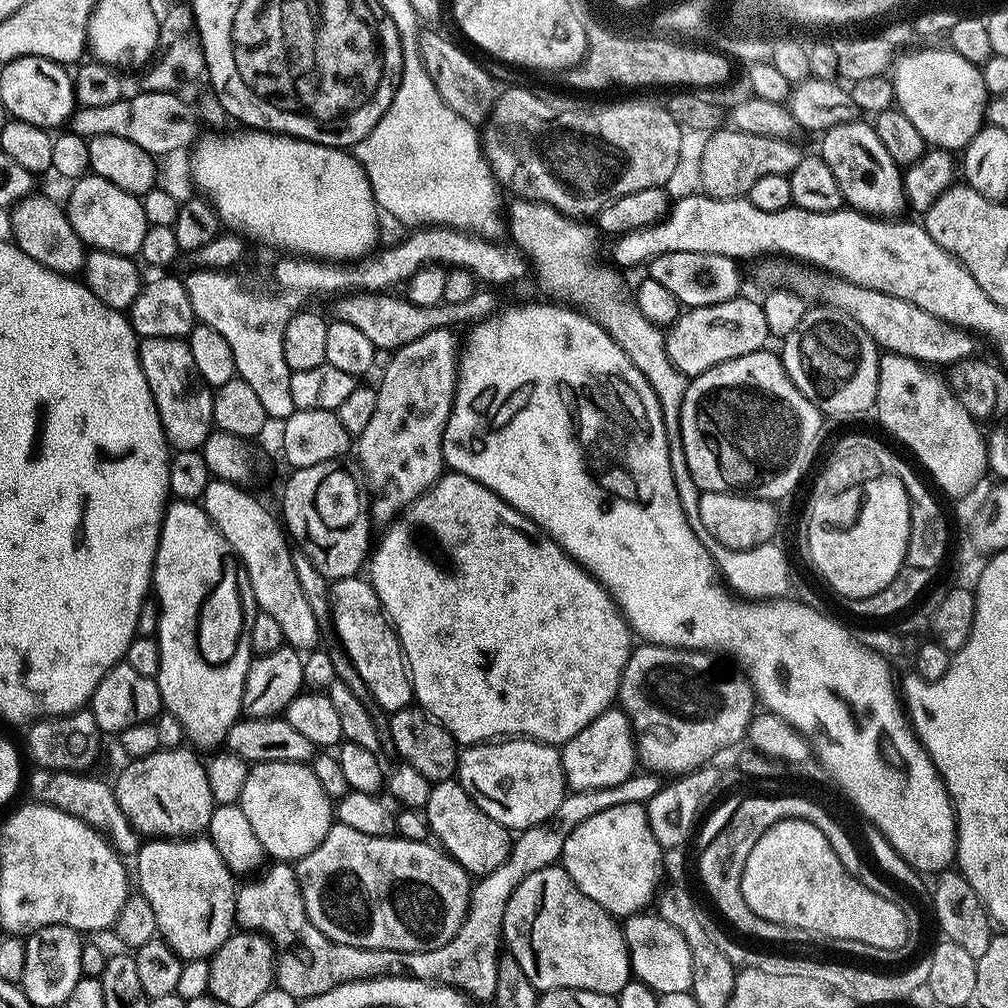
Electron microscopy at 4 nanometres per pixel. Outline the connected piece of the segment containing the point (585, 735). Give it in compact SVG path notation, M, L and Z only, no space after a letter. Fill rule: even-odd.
M616 706L608 708L586 730L578 730L562 746L560 761L564 767L564 779L569 789L581 792L595 788L609 788L626 782L638 768L634 733L628 716Z

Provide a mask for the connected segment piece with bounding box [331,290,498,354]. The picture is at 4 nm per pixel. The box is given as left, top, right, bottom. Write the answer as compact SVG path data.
M360 290L352 295L356 296L341 295L336 298L341 298L341 300L333 302L331 315L342 322L350 322L350 326L362 330L362 334L366 334L366 338L370 338L370 342L377 350L384 351L385 348L385 353L388 354L439 328L451 329L452 324L468 326L473 322L479 322L484 317L493 315L498 308L495 294L484 292L484 290L477 290L474 298L470 298L466 302L458 302L457 304L441 302L434 306L417 306L403 295L392 296L396 294L377 294Z

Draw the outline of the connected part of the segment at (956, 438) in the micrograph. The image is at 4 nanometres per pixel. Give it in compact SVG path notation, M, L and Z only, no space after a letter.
M881 355L874 413L881 426L920 459L919 467L932 475L931 483L951 498L959 498L977 488L989 471L986 436L949 391L945 379L932 372L911 355Z

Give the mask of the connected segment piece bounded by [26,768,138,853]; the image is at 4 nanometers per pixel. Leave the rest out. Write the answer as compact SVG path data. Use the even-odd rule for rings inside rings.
M36 768L29 776L27 773L26 788L28 784L28 792L32 795L29 797L35 803L49 804L51 808L57 808L70 814L105 837L111 838L113 841L120 840L121 849L124 847L126 851L135 853L138 848L138 843L136 844L138 836L124 819L116 801L113 785L111 783L103 784L102 781L94 780L91 776L79 772L55 772L49 768Z

